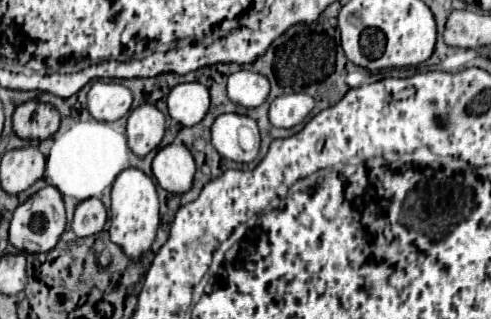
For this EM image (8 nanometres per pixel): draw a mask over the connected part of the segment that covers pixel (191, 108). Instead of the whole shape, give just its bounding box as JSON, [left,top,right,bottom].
[167,83,209,127]

